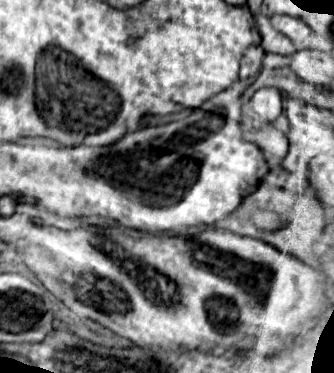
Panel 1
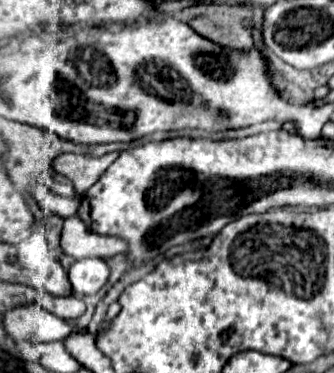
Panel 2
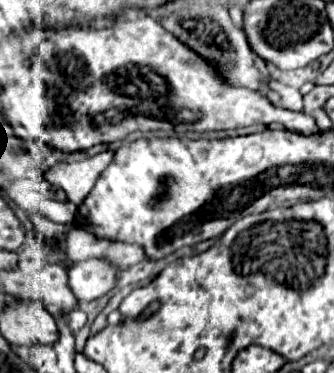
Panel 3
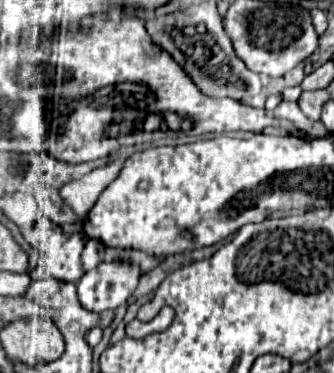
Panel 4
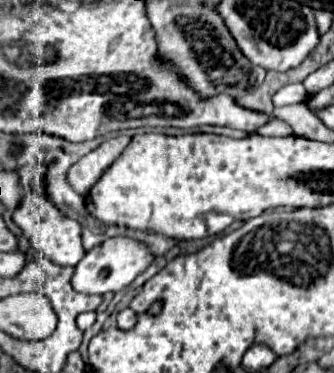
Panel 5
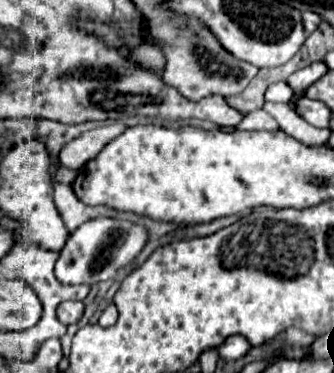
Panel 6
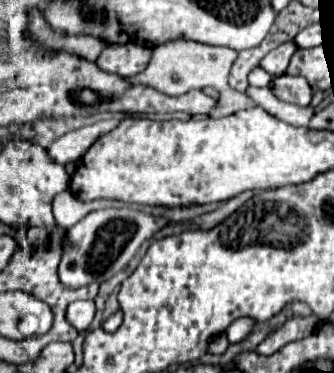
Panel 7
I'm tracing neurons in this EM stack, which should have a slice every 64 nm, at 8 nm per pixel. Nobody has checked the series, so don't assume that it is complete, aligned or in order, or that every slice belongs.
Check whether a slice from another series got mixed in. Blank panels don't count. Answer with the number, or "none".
none

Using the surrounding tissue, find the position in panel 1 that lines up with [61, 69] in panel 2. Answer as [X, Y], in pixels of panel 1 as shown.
[256, 316]

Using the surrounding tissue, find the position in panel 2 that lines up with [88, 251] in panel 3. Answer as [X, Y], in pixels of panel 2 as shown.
[88, 243]

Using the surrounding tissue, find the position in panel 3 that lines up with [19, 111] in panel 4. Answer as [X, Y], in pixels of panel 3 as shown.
[20, 95]

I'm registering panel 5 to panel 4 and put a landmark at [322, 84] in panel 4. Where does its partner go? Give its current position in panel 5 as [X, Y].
[328, 83]

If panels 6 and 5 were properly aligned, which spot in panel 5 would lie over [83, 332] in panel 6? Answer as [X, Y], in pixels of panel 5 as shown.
[101, 341]

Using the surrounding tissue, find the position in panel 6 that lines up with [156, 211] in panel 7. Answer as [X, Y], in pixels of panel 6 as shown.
[160, 218]

